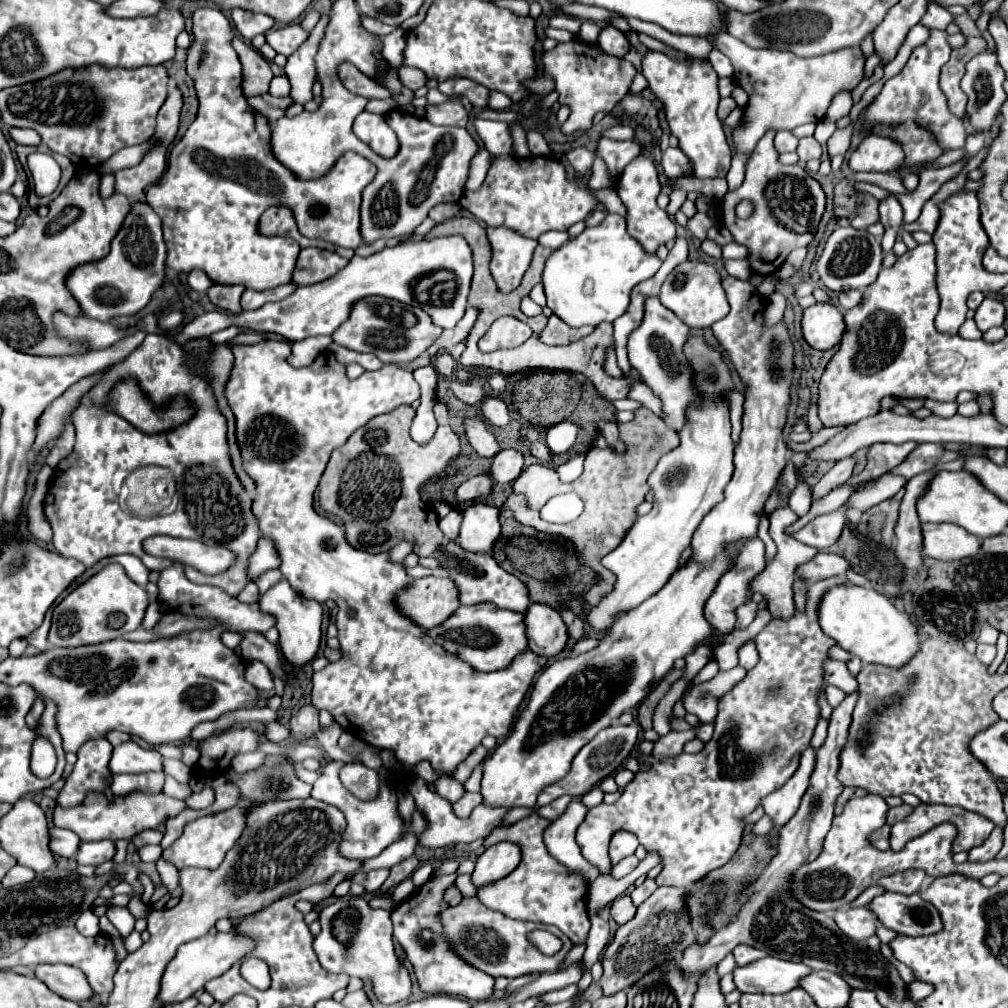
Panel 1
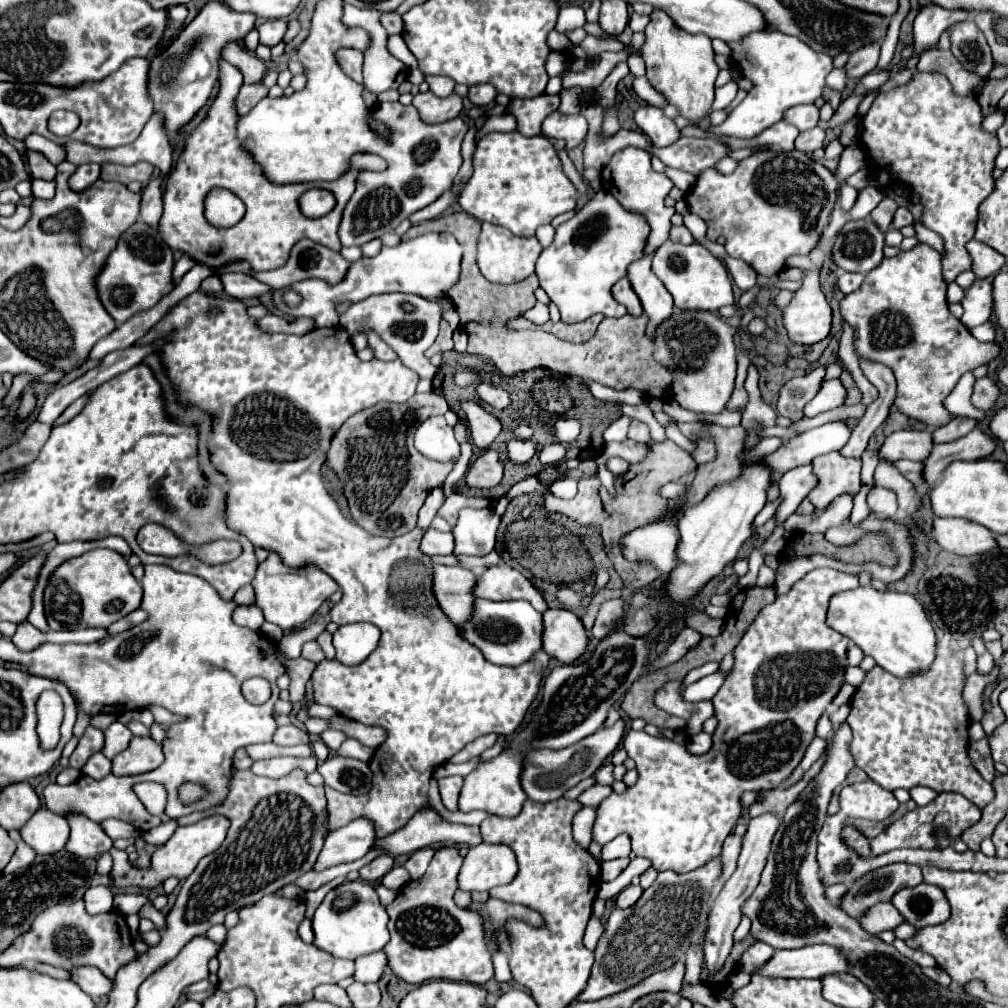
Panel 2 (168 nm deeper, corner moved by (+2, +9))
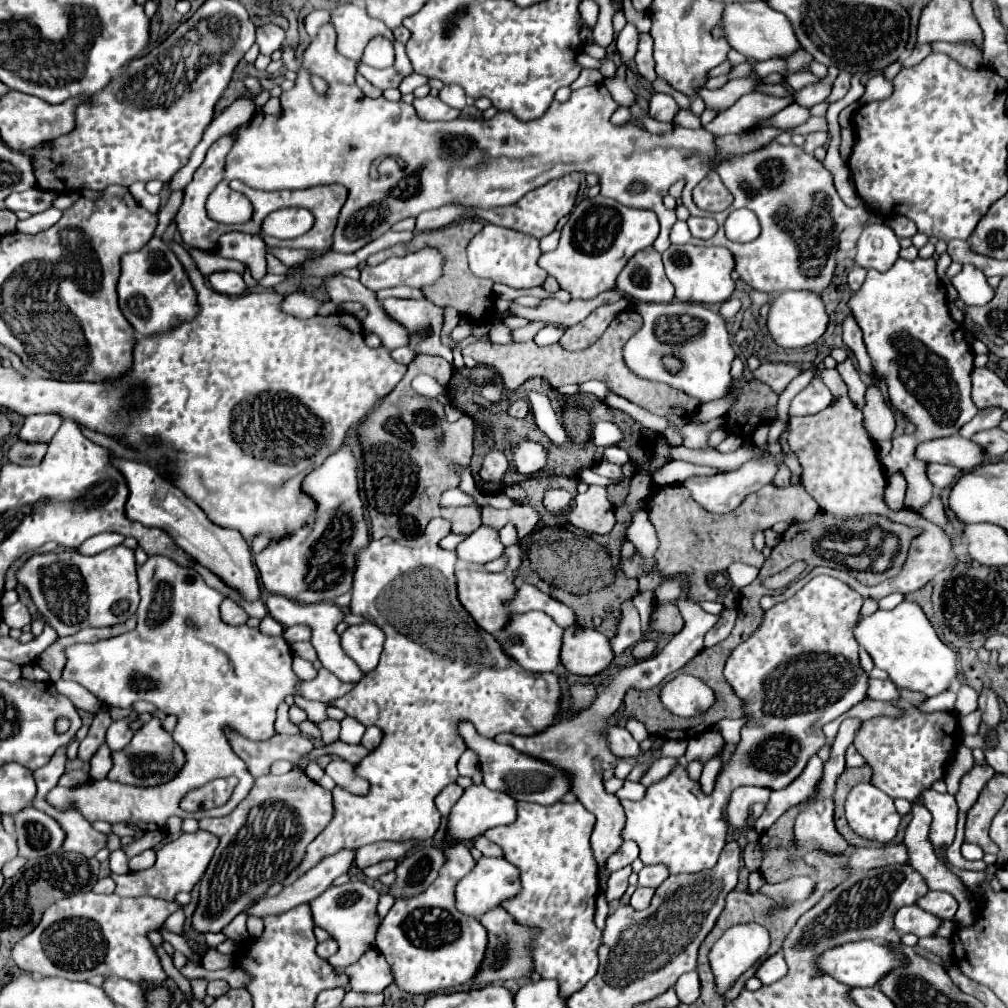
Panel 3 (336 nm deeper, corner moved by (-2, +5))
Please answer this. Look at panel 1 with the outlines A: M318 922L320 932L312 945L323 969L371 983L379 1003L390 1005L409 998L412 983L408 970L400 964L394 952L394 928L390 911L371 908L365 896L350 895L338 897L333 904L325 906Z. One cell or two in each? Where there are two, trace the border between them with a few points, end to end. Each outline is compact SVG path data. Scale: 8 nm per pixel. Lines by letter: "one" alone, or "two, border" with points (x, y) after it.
A: one

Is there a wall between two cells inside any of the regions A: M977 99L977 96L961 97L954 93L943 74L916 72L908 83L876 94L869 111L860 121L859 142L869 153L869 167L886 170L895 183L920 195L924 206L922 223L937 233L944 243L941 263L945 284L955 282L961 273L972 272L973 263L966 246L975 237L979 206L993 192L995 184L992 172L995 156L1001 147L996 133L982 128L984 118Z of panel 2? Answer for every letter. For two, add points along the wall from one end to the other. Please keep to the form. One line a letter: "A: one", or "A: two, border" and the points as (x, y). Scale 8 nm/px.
A: one

